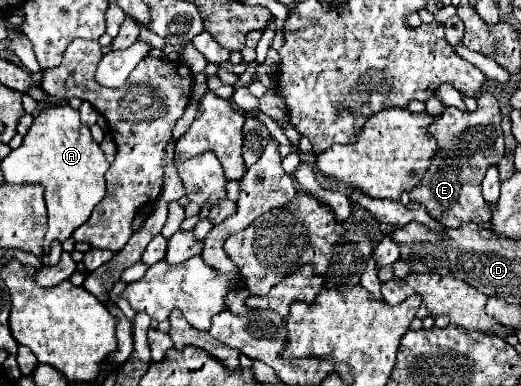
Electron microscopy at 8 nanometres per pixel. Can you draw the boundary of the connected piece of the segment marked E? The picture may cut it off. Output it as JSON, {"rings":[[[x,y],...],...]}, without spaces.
{"rings":[[[487,90],[481,92],[473,112],[447,106],[435,116],[433,126],[427,126],[427,132],[437,140],[437,154],[425,178],[415,186],[415,202],[423,204],[429,214],[447,228],[459,228],[467,222],[487,224],[491,212],[481,194],[481,180],[487,168],[497,164],[505,154],[497,98]]]}

